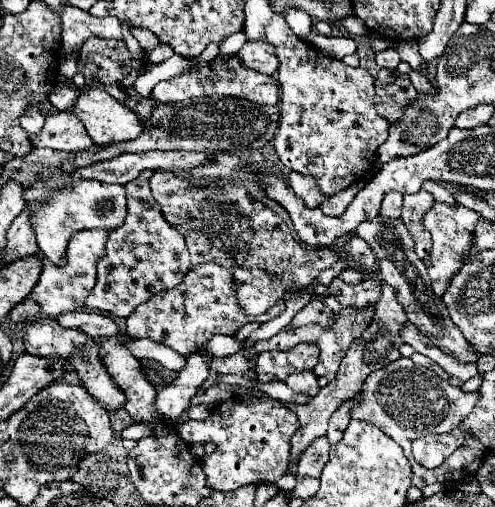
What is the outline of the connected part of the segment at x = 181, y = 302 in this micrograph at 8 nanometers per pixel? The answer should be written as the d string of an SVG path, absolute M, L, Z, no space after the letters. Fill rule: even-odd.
M204 263L202 267L190 269L178 287L152 295L146 303L138 305L138 309L128 317L126 335L132 335L134 339L140 339L140 337L158 339L160 343L166 343L174 351L188 357L194 351L198 351L204 343L208 343L212 335L216 333L234 335L246 323L270 321L278 317L284 309L286 309L286 303L278 301L272 309L268 309L264 315L256 319L242 315L242 309L238 307L238 301L234 295L234 283L230 283L230 273L218 265Z

